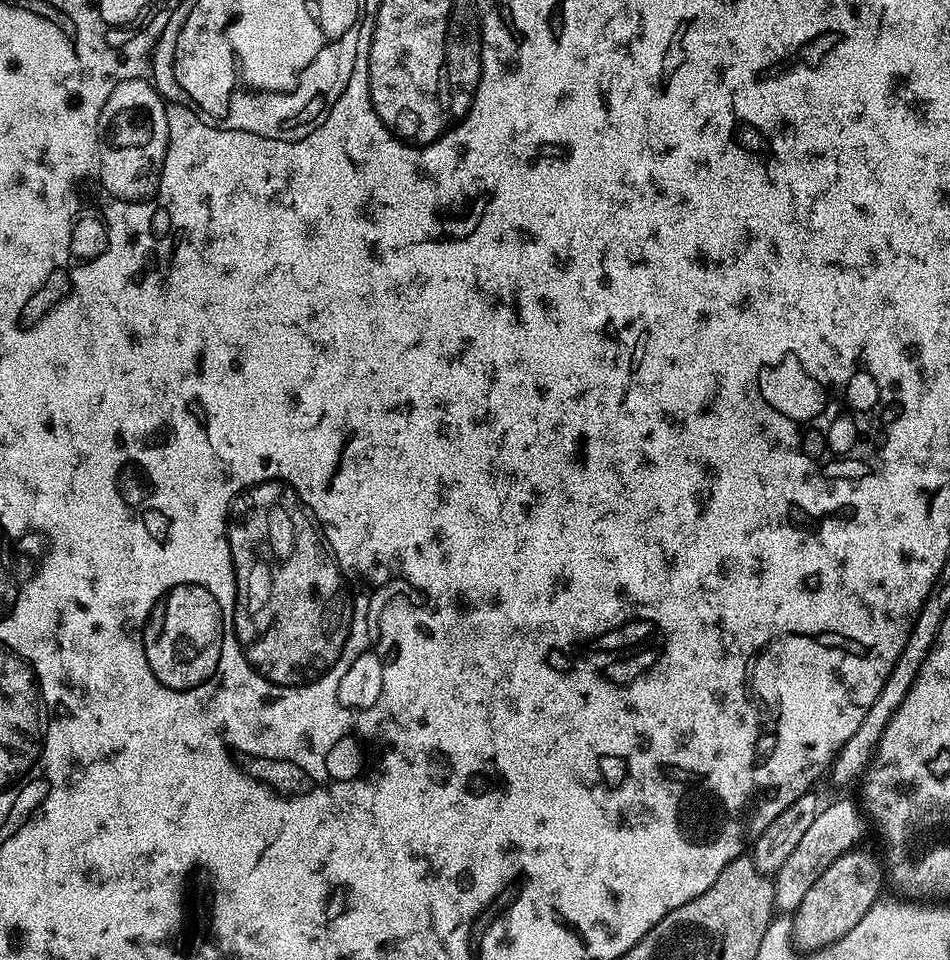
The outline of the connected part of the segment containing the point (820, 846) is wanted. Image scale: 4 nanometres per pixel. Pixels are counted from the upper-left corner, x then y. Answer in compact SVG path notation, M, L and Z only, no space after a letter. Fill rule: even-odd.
M855 799L836 800L833 804L825 803L816 813L814 823L806 829L806 835L798 842L798 846L782 862L772 880L774 886L775 911L780 914L795 913L798 906L802 906L802 898L810 891L810 886L822 878L824 871L842 854L853 851L864 832L865 821ZM857 808L857 810L856 810ZM860 816L861 820L860 821Z

